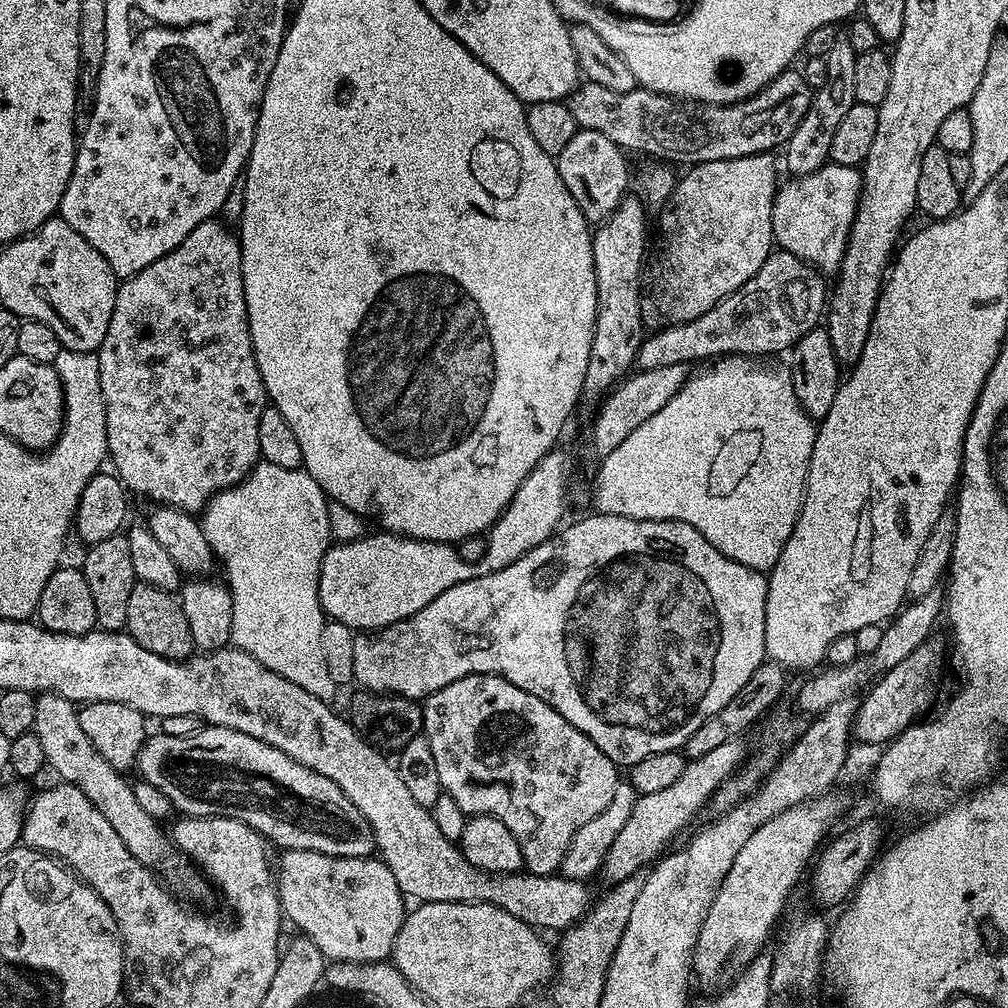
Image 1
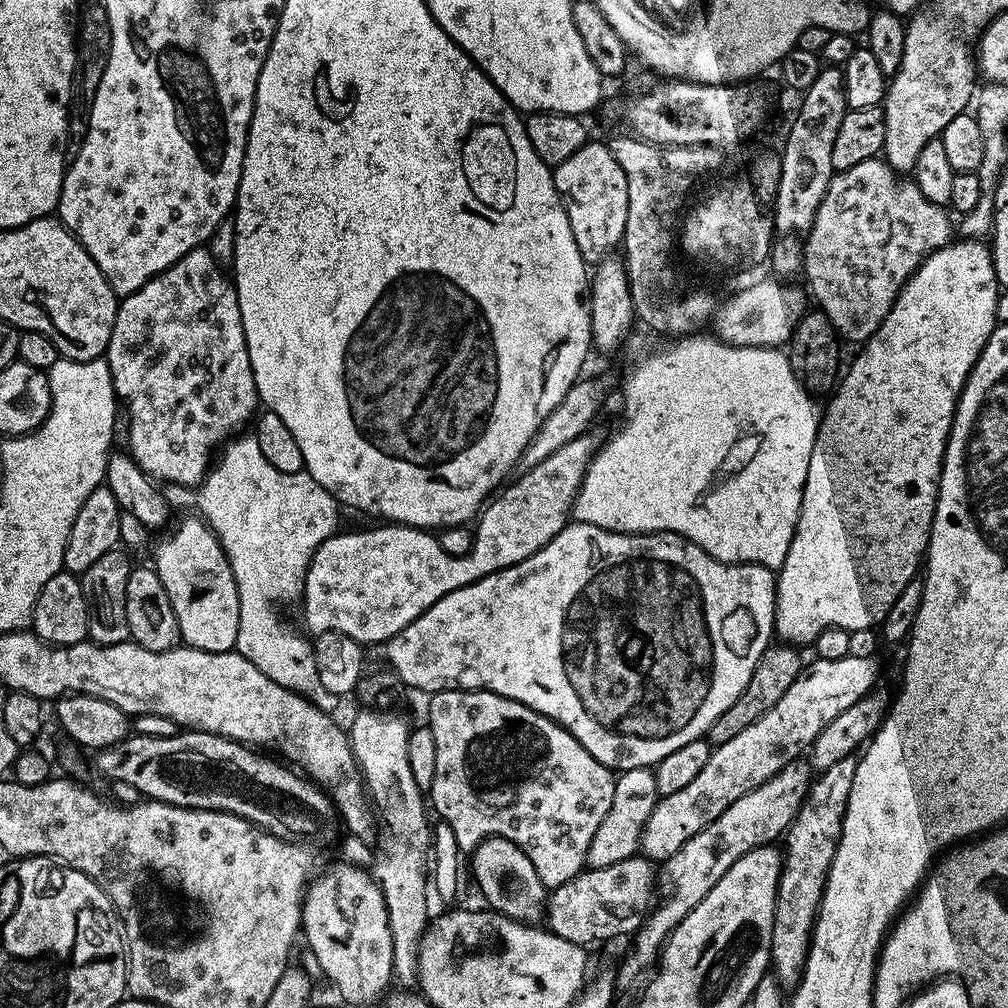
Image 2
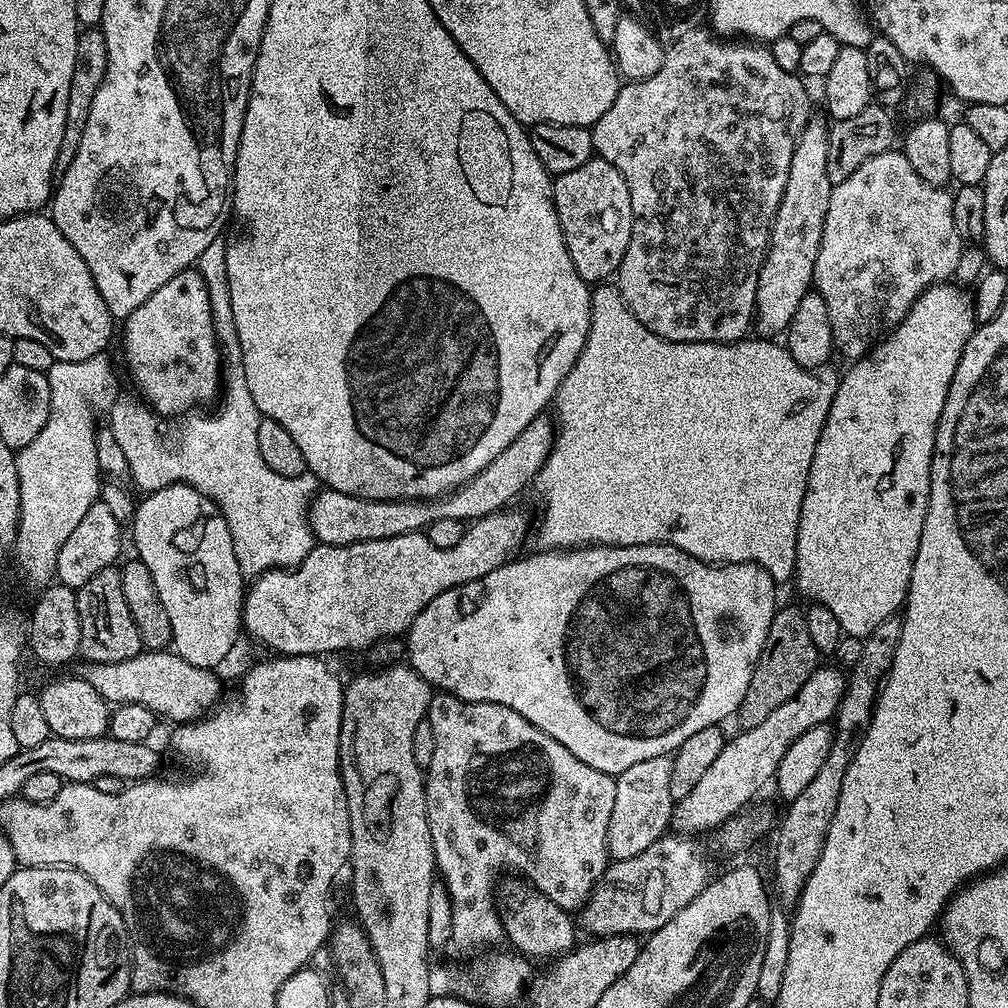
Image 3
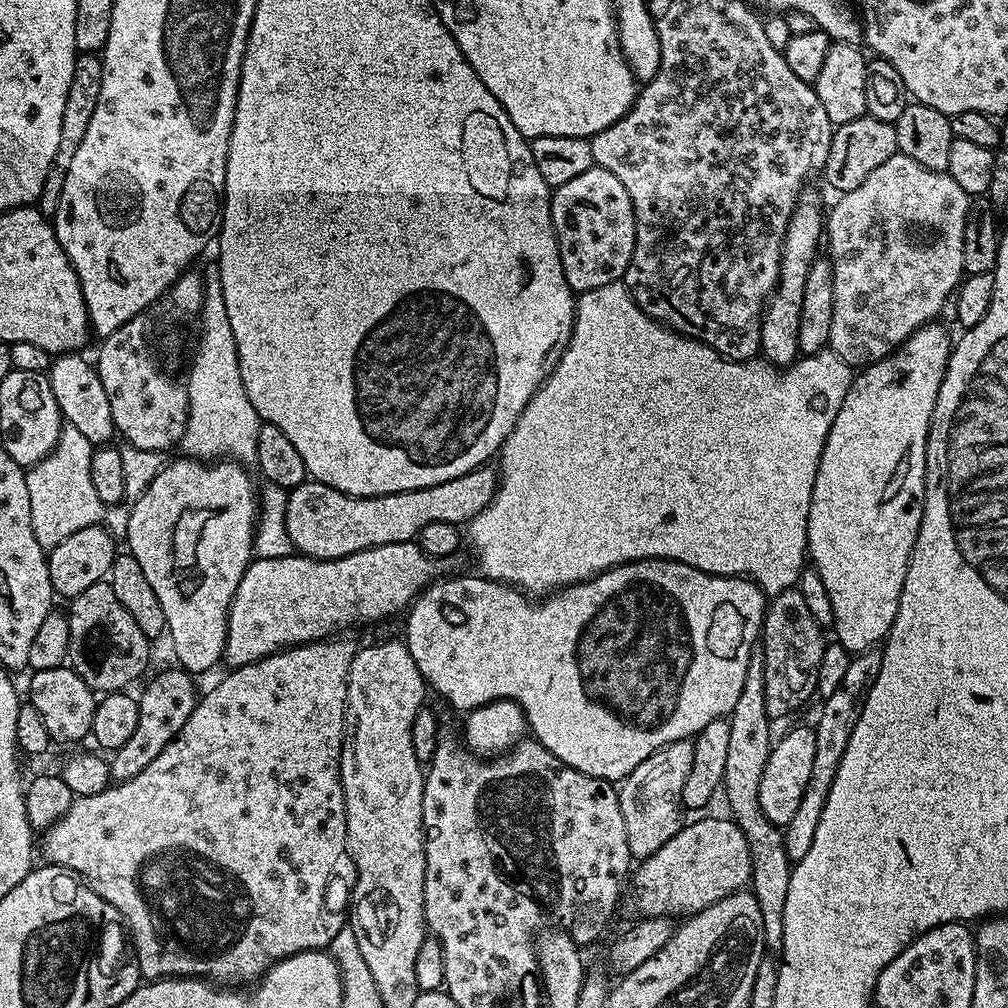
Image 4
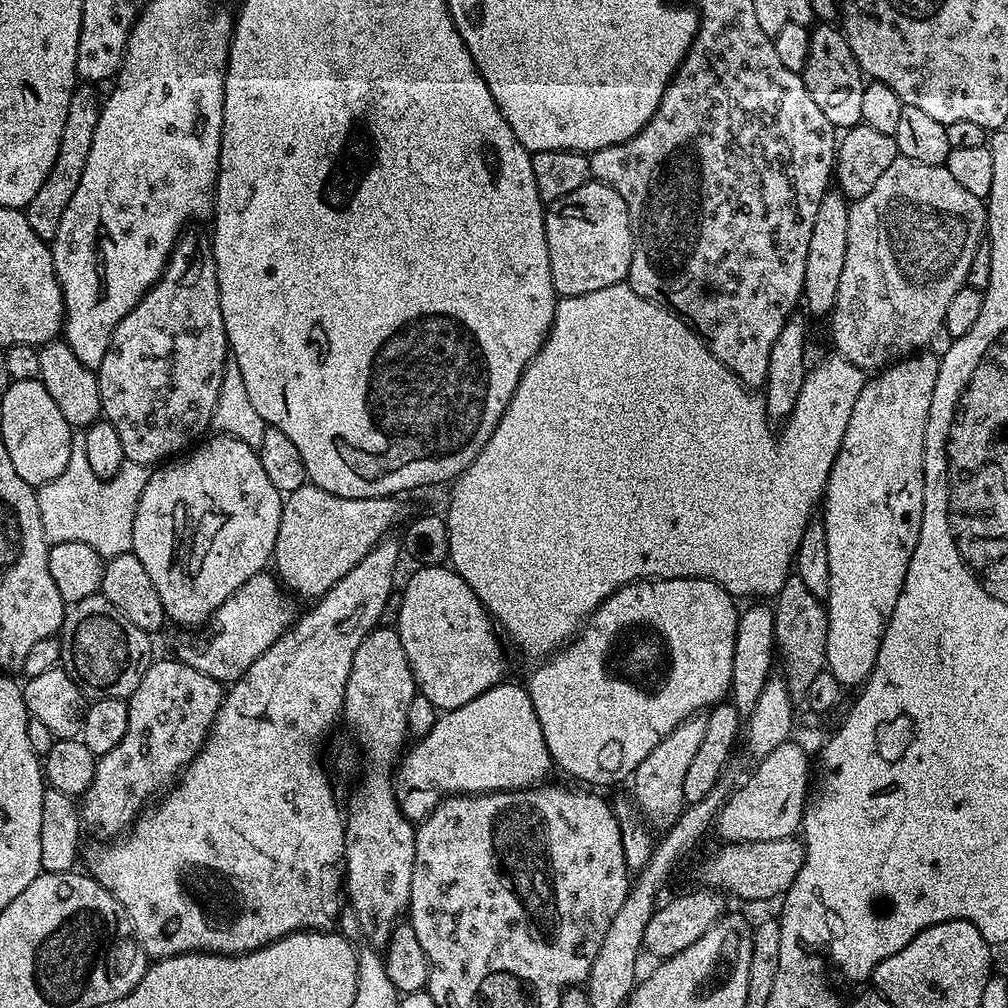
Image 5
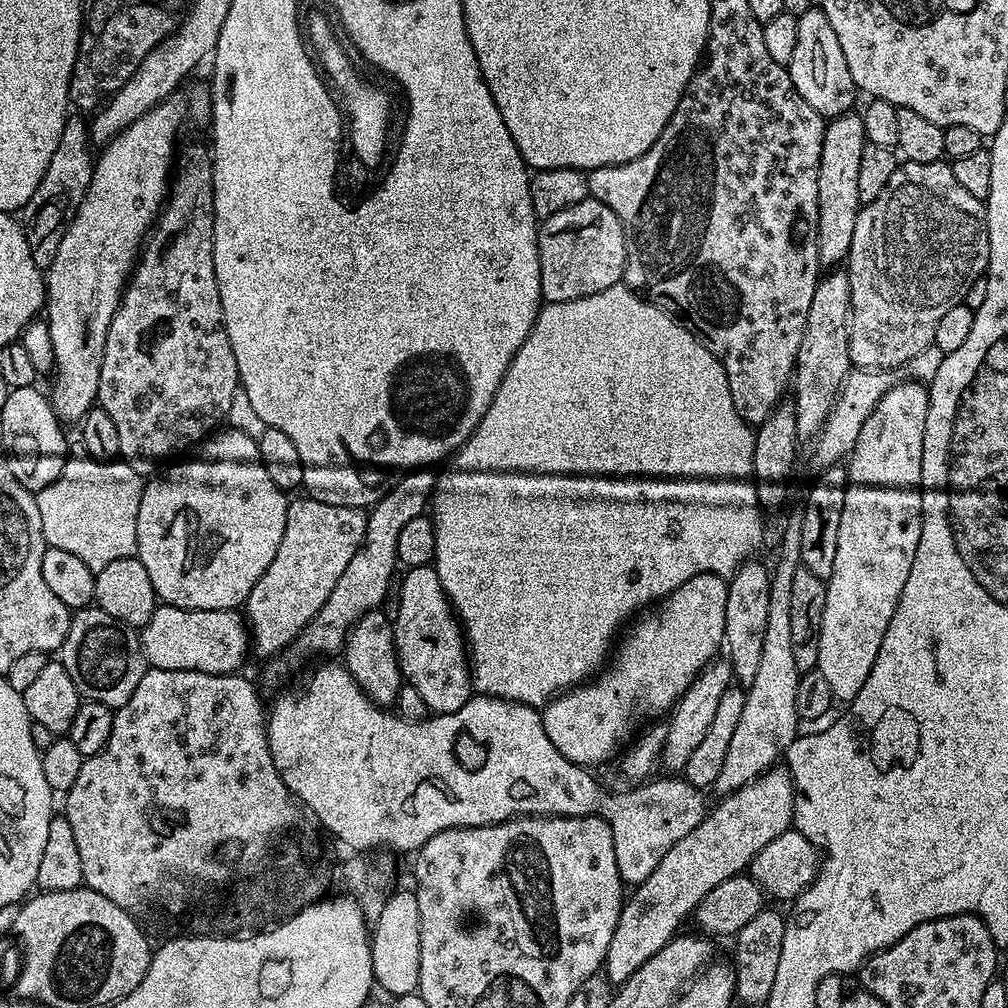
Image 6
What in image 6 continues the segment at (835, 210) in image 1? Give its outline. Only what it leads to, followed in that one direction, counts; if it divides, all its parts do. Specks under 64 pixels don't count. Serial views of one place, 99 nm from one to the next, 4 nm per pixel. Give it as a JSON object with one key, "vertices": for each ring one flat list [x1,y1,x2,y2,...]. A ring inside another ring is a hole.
{"vertices":[[904,162,897,166,894,174,890,174,890,182,886,182,886,190,882,190,882,194,878,194,878,198,874,198,874,202,863,205,858,214,858,222,854,222,854,242,850,242,846,261,846,271,850,278,850,310,852,311,848,316,848,345,853,365,874,372,887,372,907,366,910,358,914,358,914,354,922,354,922,350,926,350,926,346,933,344,936,338,936,327,942,314,946,314,946,310,950,310,950,306,961,303,966,290,970,290,970,286,978,277,987,273,989,258,990,238,988,237,988,210,985,201,973,198,954,179,951,163]]}

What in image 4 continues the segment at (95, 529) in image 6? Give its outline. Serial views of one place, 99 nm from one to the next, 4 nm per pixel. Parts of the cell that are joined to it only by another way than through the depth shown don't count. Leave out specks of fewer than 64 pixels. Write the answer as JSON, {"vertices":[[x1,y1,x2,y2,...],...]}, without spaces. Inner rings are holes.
{"vertices":[[64,424,54,450,42,462,27,469,34,538,38,538,45,550,58,546,58,542,70,538,70,534,78,534,78,530,103,521,106,505,98,498,94,482,90,482,93,447,79,430,74,430,72,424]]}

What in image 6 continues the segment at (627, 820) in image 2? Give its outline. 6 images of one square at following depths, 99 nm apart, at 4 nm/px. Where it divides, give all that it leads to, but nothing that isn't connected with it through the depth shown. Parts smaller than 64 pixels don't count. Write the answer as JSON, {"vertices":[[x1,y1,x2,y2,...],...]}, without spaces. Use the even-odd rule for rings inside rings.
{"vertices":[[714,658,705,668,696,675,696,680,686,691,680,695,671,709,672,721,666,724,668,733,664,739,664,745,660,751,659,763,664,764,672,774,683,773,686,762,690,760,690,754,694,752,694,746,702,742,714,713,718,710,718,702,722,702,722,694,733,683,732,664,726,658]]}

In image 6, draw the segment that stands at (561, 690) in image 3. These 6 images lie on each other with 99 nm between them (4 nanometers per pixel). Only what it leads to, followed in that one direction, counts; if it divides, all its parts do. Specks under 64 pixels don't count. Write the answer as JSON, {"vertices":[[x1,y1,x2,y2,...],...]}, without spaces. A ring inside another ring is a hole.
{"vertices":[[423,564,417,568,407,569,403,574,405,576,400,584,400,601,396,604,392,630,396,639,396,658,400,662,401,677,410,686,414,686,414,690,418,690,422,702,426,702,429,713,450,714,461,708,474,695,472,669,463,627,448,602,448,595,438,582,435,567],[709,572,690,578,690,582,664,597,651,610,641,611,627,625,603,671,543,705,546,734,567,760,581,766,606,763,633,735,636,704,644,716,667,713,675,705,696,675,719,653,716,651,721,651,725,591,725,581]]}

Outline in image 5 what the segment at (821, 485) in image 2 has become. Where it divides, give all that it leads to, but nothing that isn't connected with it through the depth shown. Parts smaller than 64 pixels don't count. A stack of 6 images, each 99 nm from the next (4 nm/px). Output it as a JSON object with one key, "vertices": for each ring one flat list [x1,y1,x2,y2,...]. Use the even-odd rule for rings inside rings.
{"vertices":[[921,350,877,371,873,380,872,377,865,379,862,394,858,394,850,423,846,425,846,434,842,434,838,458,834,458,834,466,830,470,822,497,826,555,830,557,826,668,842,686,863,685,872,673,878,658,878,646,882,646,890,614,894,614,898,594,902,594,902,586,906,582,906,570,910,566,914,546,918,546,924,509,924,435,939,369,940,356,931,350]]}

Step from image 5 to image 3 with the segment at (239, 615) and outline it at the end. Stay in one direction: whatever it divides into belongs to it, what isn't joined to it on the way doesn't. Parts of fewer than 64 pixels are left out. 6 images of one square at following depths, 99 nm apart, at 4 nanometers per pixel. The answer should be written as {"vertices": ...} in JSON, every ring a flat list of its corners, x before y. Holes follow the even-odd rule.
{"vertices":[[509,506,502,512,495,512,486,518,471,521,465,527,462,538,458,541,458,546,450,546,450,550,442,550,440,547,434,546,434,542,430,542,430,538,423,531,398,534,398,538,378,538,374,542,358,542,357,544,347,544,346,546,317,543,310,550,310,554,306,554,306,558,301,564,296,565,294,568,276,568,272,572,263,572,247,585,244,593,244,623,242,628,247,635,249,632,258,643,266,644,268,647,273,648,273,653,282,656,323,657,324,652,340,652,343,648,367,650,374,642,384,640,388,636,400,636,407,633,408,629,412,627,414,618,418,618,418,614,422,614,422,610,426,610,426,606,430,606,430,602,434,602,434,598,438,598,438,594,446,594,446,590,450,590,454,586,474,582,478,578,490,574,490,570,498,570,498,566,507,564,509,560,517,559,521,555,520,547,523,546,524,539,527,536,527,518,516,509,516,506]]}

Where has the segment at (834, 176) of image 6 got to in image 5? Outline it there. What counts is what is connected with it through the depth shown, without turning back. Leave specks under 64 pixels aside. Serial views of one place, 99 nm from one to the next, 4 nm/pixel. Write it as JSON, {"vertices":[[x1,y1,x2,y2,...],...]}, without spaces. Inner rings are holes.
{"vertices":[[839,190,828,191,822,198,822,206,818,206,818,214,814,217,814,234,810,234,810,250,806,250,806,278,802,297,803,307,808,307,809,317,831,317,832,307,836,305,838,282,842,282,842,262,846,258,846,226,850,226,849,207,848,197]]}

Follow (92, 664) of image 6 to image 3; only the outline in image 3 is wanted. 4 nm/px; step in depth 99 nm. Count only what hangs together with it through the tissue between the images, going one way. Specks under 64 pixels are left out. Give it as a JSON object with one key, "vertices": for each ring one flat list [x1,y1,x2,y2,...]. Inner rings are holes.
{"vertices":[[113,566,98,570,86,586,76,589,78,598,78,626,82,626,80,639,80,656,91,664,109,664,126,662,142,650,138,626,130,614,126,594,122,594,122,574,120,568]]}

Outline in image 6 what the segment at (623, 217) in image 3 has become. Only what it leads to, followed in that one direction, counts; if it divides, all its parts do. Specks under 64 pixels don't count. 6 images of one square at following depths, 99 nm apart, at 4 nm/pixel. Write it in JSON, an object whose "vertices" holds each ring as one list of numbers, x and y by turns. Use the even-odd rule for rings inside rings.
{"vertices":[[589,198,574,206,566,206,566,210,558,210,558,214,543,217,539,221,536,237,540,263,540,294,549,304,570,302,574,298,598,294,624,279,624,267,628,261,628,239,624,236,624,227,618,214,614,214,614,210,610,210,610,206,602,202]]}

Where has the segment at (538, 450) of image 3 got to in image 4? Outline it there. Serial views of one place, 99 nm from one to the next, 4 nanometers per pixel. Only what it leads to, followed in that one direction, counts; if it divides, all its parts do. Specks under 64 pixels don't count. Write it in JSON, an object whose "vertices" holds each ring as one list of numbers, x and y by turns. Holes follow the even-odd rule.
{"vertices":[[481,466,458,478,450,478,450,482,438,482,438,486,385,496,351,496,342,490,334,490,334,486,309,478,288,492,286,534,290,534,292,547,299,555,312,560,346,558,374,546,415,541,422,526,430,522,467,525,494,498,497,483,497,469]]}

